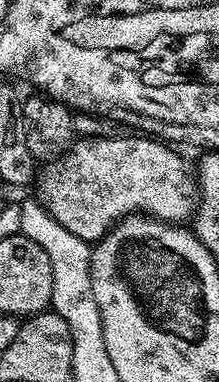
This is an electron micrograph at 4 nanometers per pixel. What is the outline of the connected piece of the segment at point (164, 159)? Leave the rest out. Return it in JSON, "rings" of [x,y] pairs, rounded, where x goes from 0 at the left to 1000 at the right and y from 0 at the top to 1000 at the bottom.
{"rings":[[[630,356],[648,361],[374,361],[361,372],[338,372],[269,414],[247,414],[210,437],[178,442],[164,455],[164,516],[192,531],[196,545],[224,555],[256,576],[256,586],[292,586],[292,597],[311,597],[311,607],[329,607],[329,618],[365,618],[365,628],[402,636],[452,634],[479,618],[502,594],[525,592],[557,571],[575,571],[589,560],[653,555],[699,571],[726,571],[740,581],[785,581],[799,586],[845,584],[854,576],[881,573],[895,558],[895,497],[877,484],[877,466],[849,458],[849,424],[808,403],[790,380],[763,377],[753,369],[726,366],[699,356]]]}

